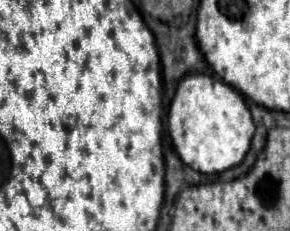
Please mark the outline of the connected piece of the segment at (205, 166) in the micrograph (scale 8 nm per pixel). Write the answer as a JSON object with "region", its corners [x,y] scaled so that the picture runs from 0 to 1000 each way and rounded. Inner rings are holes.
{"region":[[[652,320],[610,372],[583,468],[583,580],[617,684],[666,736],[748,753],[838,701],[866,641],[879,537],[838,416],[741,329]]]}

